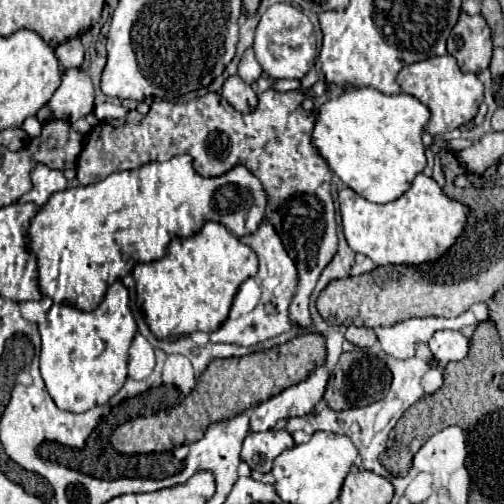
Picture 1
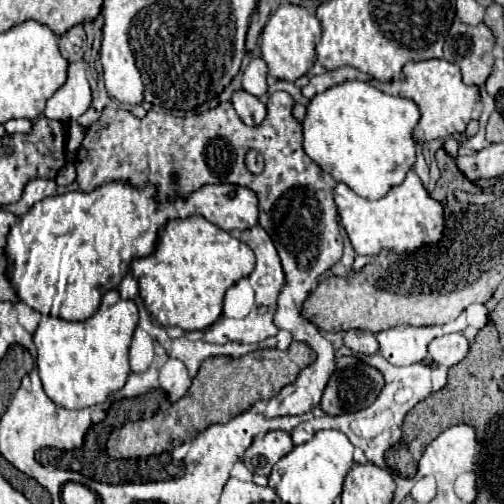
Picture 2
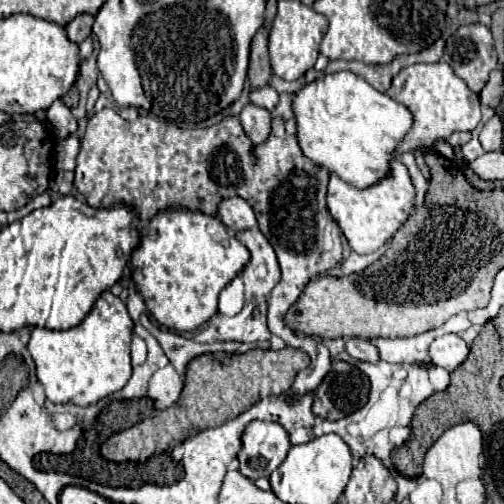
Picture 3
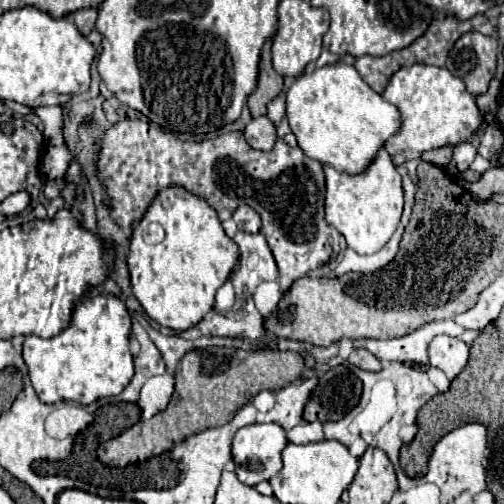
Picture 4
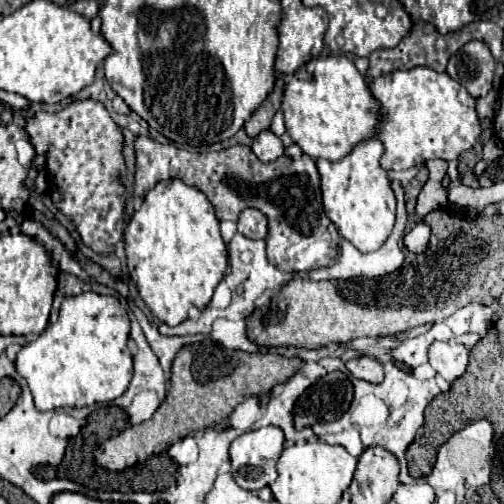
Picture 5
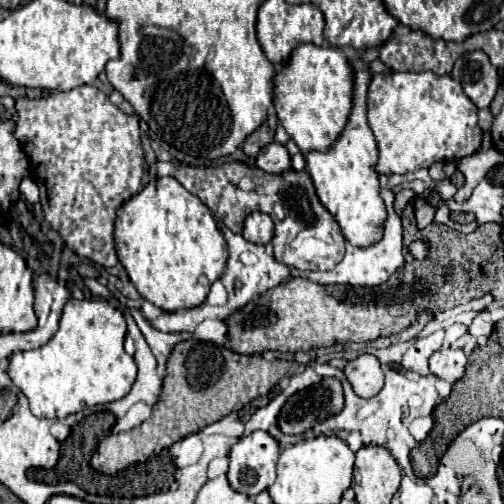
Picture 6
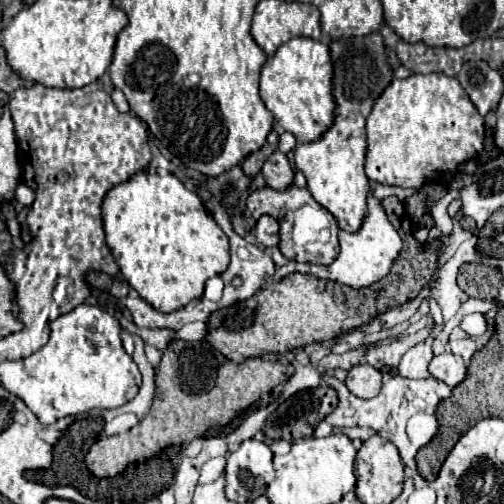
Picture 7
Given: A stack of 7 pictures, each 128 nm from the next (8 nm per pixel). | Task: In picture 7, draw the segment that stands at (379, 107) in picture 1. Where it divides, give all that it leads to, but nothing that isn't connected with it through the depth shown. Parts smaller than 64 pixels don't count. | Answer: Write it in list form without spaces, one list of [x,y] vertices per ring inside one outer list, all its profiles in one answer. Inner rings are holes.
[[[292,38],[278,48],[262,68],[260,96],[274,120],[296,136],[298,142],[318,140],[334,122],[334,94],[332,94],[332,58],[330,46],[312,38]]]

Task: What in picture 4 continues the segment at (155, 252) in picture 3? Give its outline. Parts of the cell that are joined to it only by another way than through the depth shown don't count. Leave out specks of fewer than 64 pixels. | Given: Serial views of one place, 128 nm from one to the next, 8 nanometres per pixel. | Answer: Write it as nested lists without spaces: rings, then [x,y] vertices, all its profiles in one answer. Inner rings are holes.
[[[170,186],[154,198],[130,238],[132,292],[160,326],[188,330],[214,308],[214,294],[230,278],[238,256],[236,242],[226,236],[214,208],[188,190]]]

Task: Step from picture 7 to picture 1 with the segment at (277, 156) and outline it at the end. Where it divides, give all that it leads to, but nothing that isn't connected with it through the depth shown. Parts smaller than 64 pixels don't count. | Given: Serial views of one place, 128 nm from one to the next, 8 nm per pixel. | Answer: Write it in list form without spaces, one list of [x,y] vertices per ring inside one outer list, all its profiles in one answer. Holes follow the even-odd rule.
[[[230,76],[224,86],[222,86],[222,92],[220,92],[238,112],[252,112],[258,104],[258,98],[254,94],[254,90],[244,82],[240,80],[240,76]]]

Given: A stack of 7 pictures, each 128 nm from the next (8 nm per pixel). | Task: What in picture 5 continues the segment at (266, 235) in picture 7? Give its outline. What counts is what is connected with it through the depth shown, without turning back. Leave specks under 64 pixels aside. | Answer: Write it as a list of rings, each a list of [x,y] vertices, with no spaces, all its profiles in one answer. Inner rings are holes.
[[[246,208],[242,210],[240,218],[238,218],[238,230],[248,236],[248,238],[264,238],[268,232],[268,224],[266,224],[266,216],[256,210],[256,208]]]

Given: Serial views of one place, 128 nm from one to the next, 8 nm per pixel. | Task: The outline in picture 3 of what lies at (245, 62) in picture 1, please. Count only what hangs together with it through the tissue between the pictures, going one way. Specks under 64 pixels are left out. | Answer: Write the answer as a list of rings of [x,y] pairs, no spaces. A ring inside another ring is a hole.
[[[262,86],[256,90],[250,90],[250,100],[252,100],[252,104],[258,104],[266,110],[272,110],[278,102],[278,92],[272,86]]]

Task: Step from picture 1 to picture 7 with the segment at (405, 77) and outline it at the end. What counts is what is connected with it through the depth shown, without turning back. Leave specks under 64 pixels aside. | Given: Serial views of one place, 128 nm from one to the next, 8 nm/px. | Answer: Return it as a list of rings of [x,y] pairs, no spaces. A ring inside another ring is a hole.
[[[440,72],[410,74],[402,80],[392,80],[388,88],[376,98],[370,116],[366,118],[368,154],[366,176],[378,184],[396,184],[406,188],[420,188],[424,182],[442,174],[454,174],[460,164],[476,158],[484,146],[484,118],[476,112],[468,94],[456,78]]]

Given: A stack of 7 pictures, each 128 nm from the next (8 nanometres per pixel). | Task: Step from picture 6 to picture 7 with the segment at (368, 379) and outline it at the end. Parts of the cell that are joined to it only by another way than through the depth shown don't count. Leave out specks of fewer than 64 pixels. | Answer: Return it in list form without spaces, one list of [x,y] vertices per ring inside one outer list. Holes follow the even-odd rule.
[[[358,364],[348,370],[346,386],[358,398],[374,398],[382,388],[382,374],[370,364]]]

